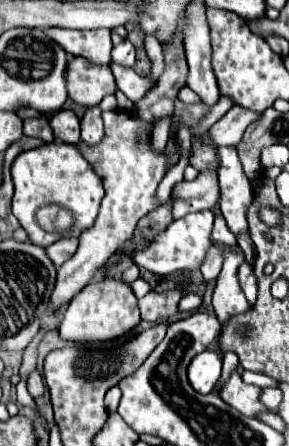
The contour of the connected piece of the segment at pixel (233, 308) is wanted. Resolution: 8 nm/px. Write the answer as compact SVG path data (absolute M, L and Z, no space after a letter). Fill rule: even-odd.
M217 244L217 246L225 250L225 262L217 278L217 288L213 294L213 308L215 308L217 318L225 322L233 314L249 310L249 302L237 282L237 268L243 262L243 256L237 252L231 252L229 246L223 246L223 244Z

